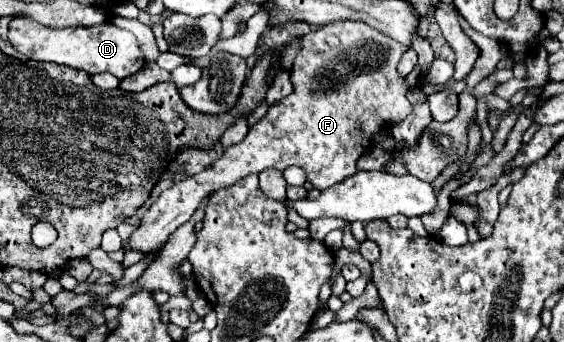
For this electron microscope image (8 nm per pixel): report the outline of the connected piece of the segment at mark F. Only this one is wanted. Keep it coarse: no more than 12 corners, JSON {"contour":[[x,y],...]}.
{"contour":[[360,21],[302,37],[294,91],[128,237],[164,245],[206,195],[298,165],[316,189],[412,103],[406,47]]}

